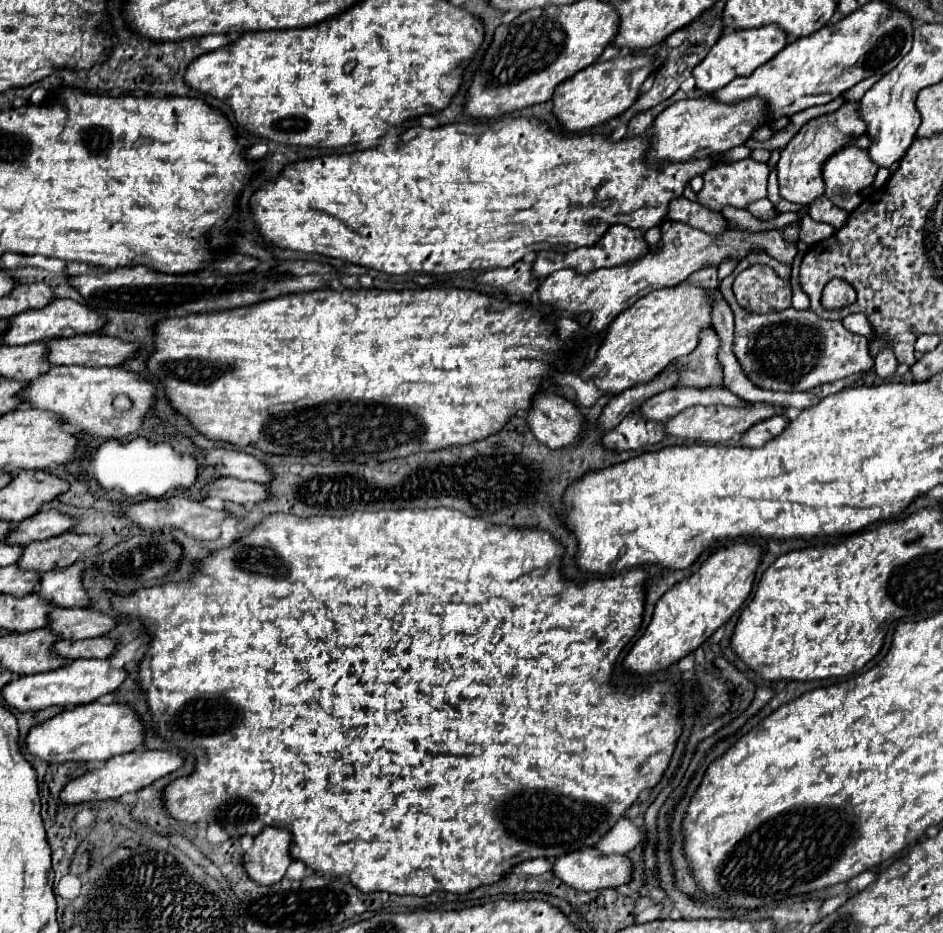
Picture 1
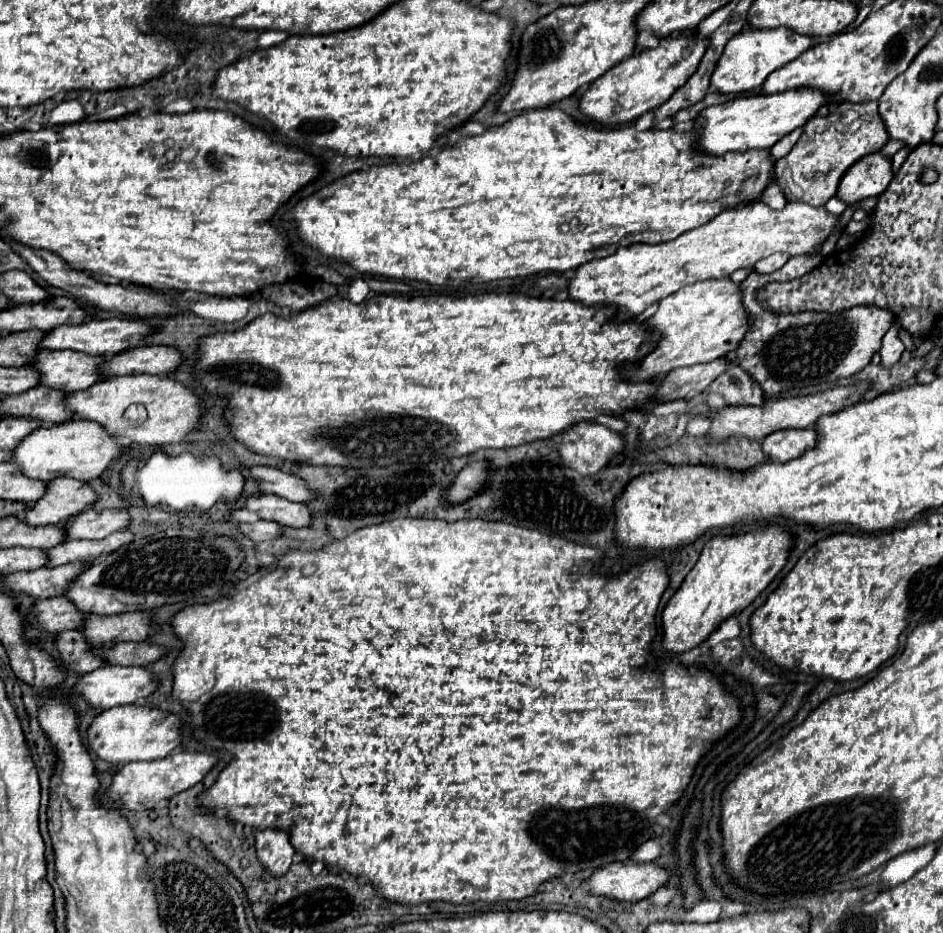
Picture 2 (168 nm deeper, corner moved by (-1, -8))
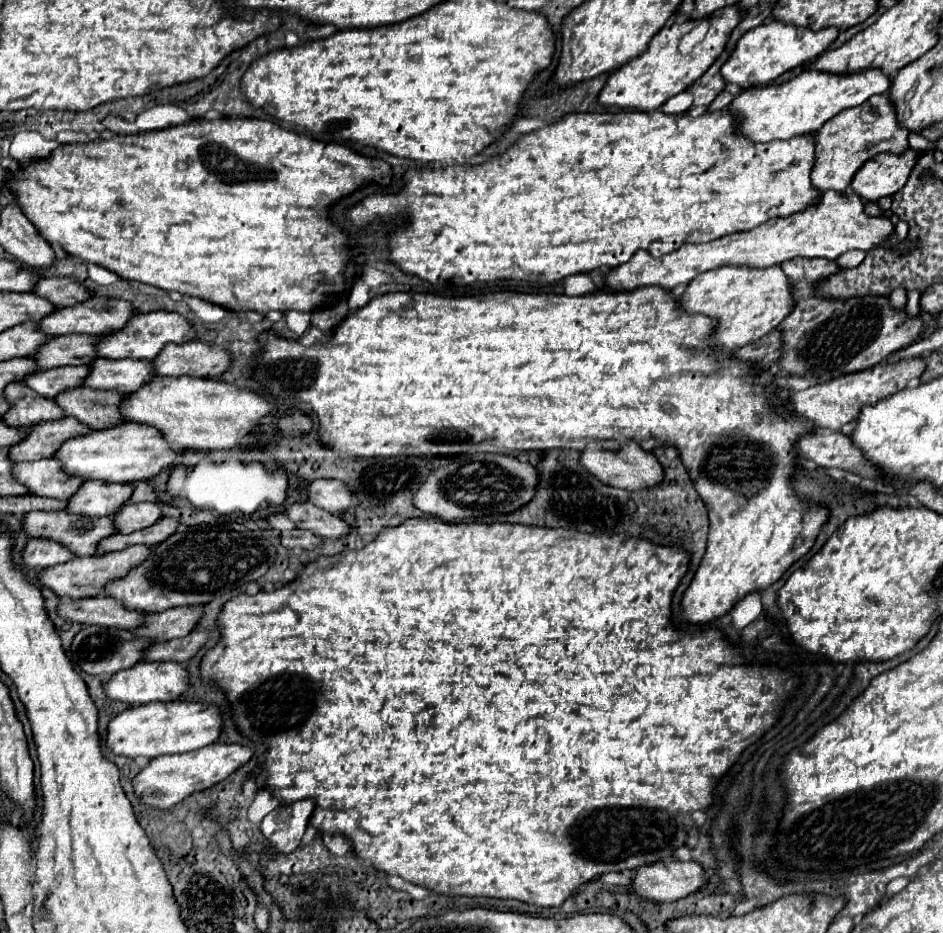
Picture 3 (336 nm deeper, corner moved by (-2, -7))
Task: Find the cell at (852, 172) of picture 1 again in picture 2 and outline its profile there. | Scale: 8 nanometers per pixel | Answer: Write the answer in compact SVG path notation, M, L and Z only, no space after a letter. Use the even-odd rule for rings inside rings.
M871 153L855 161L841 177L837 187L837 199L845 205L881 195L893 179L891 159L881 153Z

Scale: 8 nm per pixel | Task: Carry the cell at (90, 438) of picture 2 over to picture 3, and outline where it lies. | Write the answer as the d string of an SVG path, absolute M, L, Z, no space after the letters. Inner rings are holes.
M126 422L120 428L92 430L88 436L66 440L56 456L68 474L82 476L84 480L108 482L140 482L158 476L160 472L176 466L176 454L164 440L162 432L138 422Z

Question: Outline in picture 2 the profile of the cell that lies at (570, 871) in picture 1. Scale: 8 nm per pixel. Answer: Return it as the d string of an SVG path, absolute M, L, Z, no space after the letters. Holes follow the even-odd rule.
M625 859L625 861L615 861L605 867L595 869L591 873L591 877L585 879L585 883L589 885L591 895L605 895L605 897L619 899L619 901L641 901L649 893L653 893L661 885L665 885L667 877L669 877L669 873L661 867L657 867L655 863L637 863L633 859Z

